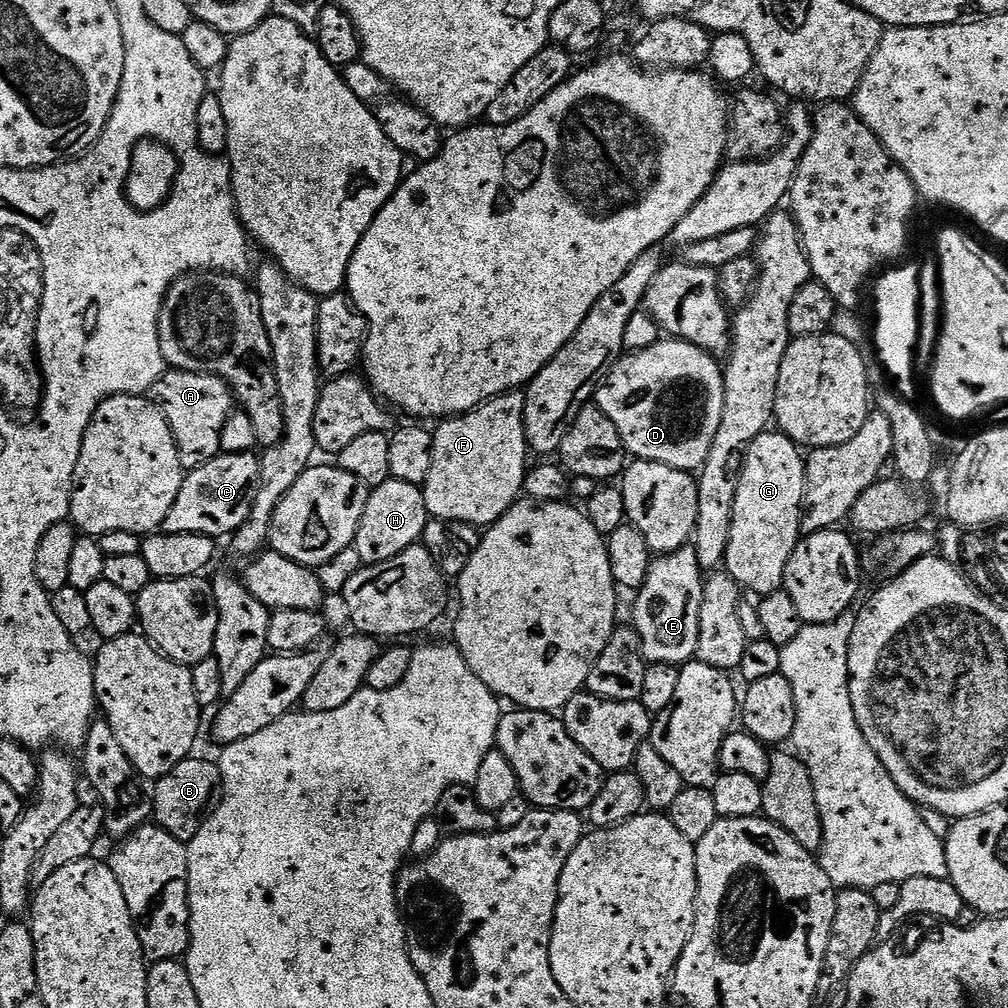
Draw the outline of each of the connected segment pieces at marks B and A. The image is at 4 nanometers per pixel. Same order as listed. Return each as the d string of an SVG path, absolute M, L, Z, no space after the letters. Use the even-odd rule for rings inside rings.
M189 758L178 762L170 774L155 781L150 797L154 820L161 828L165 828L174 838L185 842L194 838L198 830L207 822L209 816L220 802L224 790L224 779L220 773L219 763L208 760Z
M165 370L152 384L151 399L160 405L160 413L166 418L178 446L178 458L185 470L199 468L207 460L212 460L220 452L220 431L226 418L234 411L234 397L228 383L209 372L181 372Z

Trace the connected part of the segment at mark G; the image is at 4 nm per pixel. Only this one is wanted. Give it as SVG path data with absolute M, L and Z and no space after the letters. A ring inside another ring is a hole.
M769 430L764 432L758 438L754 438L754 442L748 447L748 451L744 453L744 468L740 472L740 481L738 482L738 494L734 498L734 514L732 515L732 525L730 526L730 546L724 555L724 564L728 575L733 576L736 583L741 589L757 592L757 597L763 598L769 596L772 592L781 591L784 583L784 571L786 570L786 562L790 558L790 554L795 550L797 542L802 538L800 530L800 518L802 515L802 505L804 503L804 465L805 457L802 455L801 449L792 439L785 436L779 430Z

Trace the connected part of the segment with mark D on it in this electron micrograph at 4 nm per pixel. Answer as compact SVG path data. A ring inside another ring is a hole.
M661 338L637 352L628 352L612 365L608 375L596 388L594 403L618 426L625 453L638 460L649 460L695 473L706 462L718 422L722 422L724 405L724 374L722 364L713 353L702 350L685 340Z

